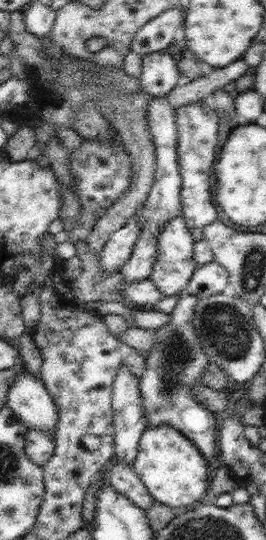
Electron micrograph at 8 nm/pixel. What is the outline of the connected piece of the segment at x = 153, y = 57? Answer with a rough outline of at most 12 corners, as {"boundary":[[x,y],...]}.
{"boundary":[[165,51],[142,58],[140,86],[146,94],[168,95],[179,75]]}

